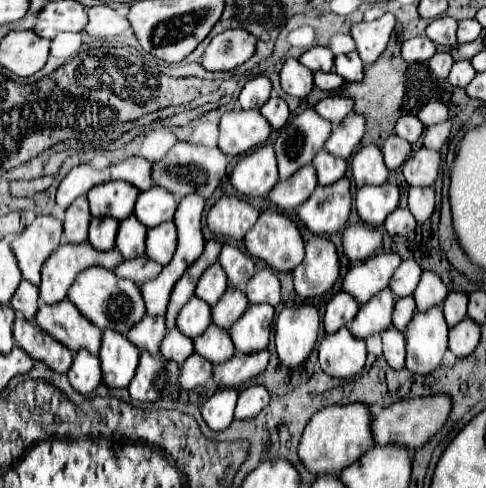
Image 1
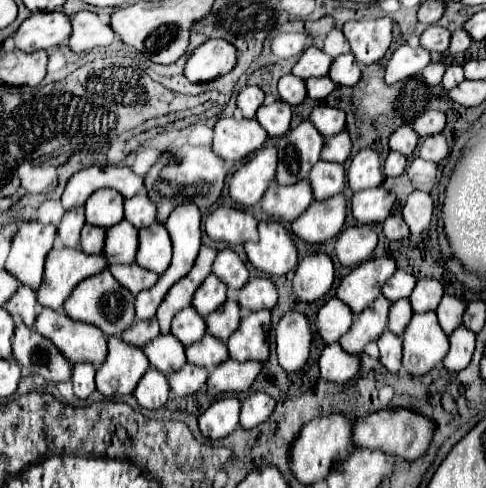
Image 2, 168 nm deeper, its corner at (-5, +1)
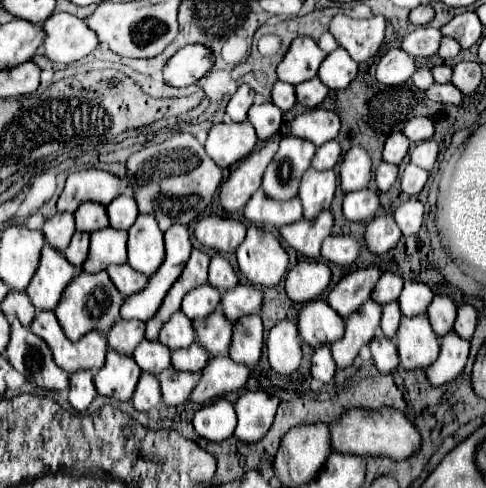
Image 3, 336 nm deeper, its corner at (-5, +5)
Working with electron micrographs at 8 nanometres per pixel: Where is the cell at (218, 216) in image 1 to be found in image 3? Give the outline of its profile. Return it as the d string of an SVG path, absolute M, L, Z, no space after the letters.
M212 215L196 223L194 235L204 247L216 249L218 253L232 253L244 241L246 227L236 219L222 219Z

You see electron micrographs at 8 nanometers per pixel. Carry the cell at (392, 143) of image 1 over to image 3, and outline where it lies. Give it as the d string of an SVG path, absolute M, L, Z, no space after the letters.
M380 163L374 173L374 181L376 181L378 191L386 193L392 187L392 183L396 181L396 177L398 177L398 167L388 165L388 163Z

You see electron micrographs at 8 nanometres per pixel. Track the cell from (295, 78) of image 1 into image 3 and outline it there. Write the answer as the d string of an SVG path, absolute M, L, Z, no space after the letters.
M278 81L272 89L272 103L282 111L290 111L292 105L296 103L296 97L294 97L294 87L292 85L284 85L282 81Z

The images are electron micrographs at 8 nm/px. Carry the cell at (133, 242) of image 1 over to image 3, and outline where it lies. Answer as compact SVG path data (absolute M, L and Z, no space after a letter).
M106 227L90 235L90 251L84 261L84 271L98 273L108 265L124 265L126 263L126 241L128 233Z

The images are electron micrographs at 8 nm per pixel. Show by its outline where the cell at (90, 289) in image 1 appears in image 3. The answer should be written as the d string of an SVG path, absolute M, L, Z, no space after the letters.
M82 271L82 273L78 273L78 277L74 277L66 285L66 289L60 297L60 303L54 309L54 315L56 315L58 323L62 325L66 337L76 341L90 331L106 333L112 327L112 323L120 319L118 311L120 311L122 299L124 297L120 297L120 293L116 293L116 287L112 285L112 281L108 281L106 271L100 271L100 273L94 273L94 275Z

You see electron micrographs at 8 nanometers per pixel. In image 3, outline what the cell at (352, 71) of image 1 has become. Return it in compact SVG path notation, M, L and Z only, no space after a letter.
M338 47L322 61L318 69L318 79L324 81L328 89L346 89L356 73L358 63L352 61L352 57L342 47Z

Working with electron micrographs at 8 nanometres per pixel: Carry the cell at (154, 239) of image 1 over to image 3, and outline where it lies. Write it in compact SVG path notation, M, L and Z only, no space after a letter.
M138 215L136 223L128 229L128 265L144 275L156 273L164 261L164 235L156 225L156 219L150 215Z

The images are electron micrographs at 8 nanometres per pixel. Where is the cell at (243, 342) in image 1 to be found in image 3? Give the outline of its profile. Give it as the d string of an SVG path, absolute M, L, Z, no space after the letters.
M258 315L242 317L232 333L230 359L246 367L256 367L262 353L262 341L264 341L264 331L260 317Z

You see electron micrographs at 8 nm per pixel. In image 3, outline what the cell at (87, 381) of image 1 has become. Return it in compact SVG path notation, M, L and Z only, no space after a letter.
M76 371L70 377L70 393L68 393L68 403L76 411L86 411L92 399L96 397L96 389L92 385L92 373L88 371Z

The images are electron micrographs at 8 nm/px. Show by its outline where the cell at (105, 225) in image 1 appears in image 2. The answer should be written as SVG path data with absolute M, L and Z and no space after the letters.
M86 223L82 229L80 247L84 249L84 253L102 253L104 251L104 237L106 237L106 229Z

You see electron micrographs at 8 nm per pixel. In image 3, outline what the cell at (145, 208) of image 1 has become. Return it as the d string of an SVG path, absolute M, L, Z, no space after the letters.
M120 195L114 201L118 201L118 205L108 205L106 207L110 227L114 227L114 229L128 229L130 225L134 225L134 219L138 217L136 201L132 201L130 195Z

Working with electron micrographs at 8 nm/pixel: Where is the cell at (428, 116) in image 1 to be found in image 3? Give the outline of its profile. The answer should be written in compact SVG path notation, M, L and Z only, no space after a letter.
M416 117L416 119L410 119L406 123L402 133L412 143L420 143L420 141L426 141L426 139L430 139L434 135L434 125L432 125L432 121L428 117Z

